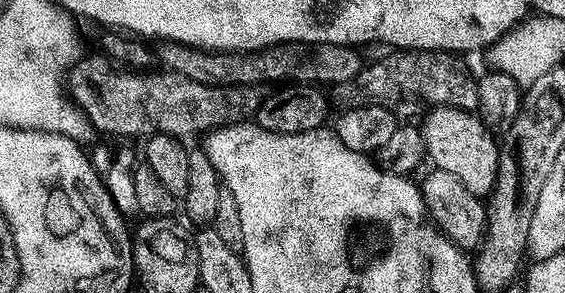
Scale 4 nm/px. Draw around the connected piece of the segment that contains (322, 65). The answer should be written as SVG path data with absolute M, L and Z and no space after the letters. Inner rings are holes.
M166 39L162 40L160 45L161 61L165 64L162 66L170 67L174 73L182 73L208 85L261 85L266 83L265 81L279 83L288 79L293 83L316 83L321 87L332 87L341 85L344 81L352 81L359 75L363 64L363 58L357 54L360 52L352 45L306 45L303 41L286 41L284 44L274 44L260 51L206 51L185 45L183 42Z

